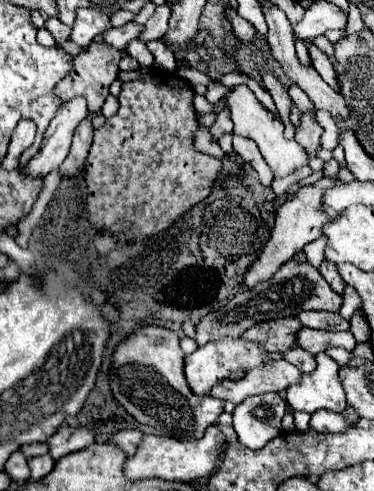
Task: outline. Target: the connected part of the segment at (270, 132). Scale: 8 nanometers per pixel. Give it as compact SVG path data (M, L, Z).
M236 86L234 90L230 90L226 94L226 100L228 100L228 106L232 110L234 132L252 138L258 144L260 154L264 156L266 164L270 166L274 178L286 178L286 176L294 174L296 170L308 166L308 154L306 154L306 150L298 142L288 140L284 136L284 124L282 124L282 120L276 118L270 110L266 110L246 86Z

